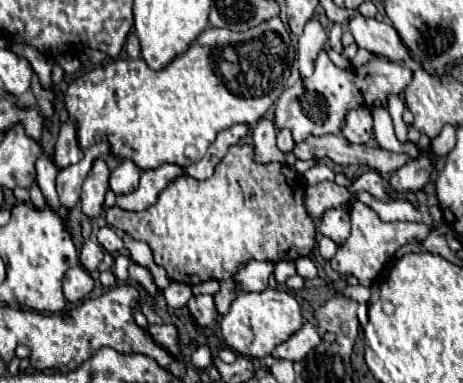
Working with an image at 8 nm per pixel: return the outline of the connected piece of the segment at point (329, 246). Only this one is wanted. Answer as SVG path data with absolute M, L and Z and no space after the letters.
M321 237L319 239L319 253L321 253L323 259L329 261L335 255L335 251L337 251L337 245L329 237Z

